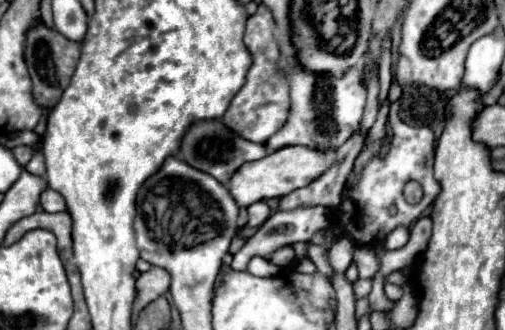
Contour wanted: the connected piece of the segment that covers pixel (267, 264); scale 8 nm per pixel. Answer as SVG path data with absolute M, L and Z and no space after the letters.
M253 256L253 258L249 260L247 270L249 270L253 276L263 276L263 278L273 278L273 276L277 276L277 274L281 272L279 266L275 266L271 260L267 260L267 258L263 258L263 256Z

